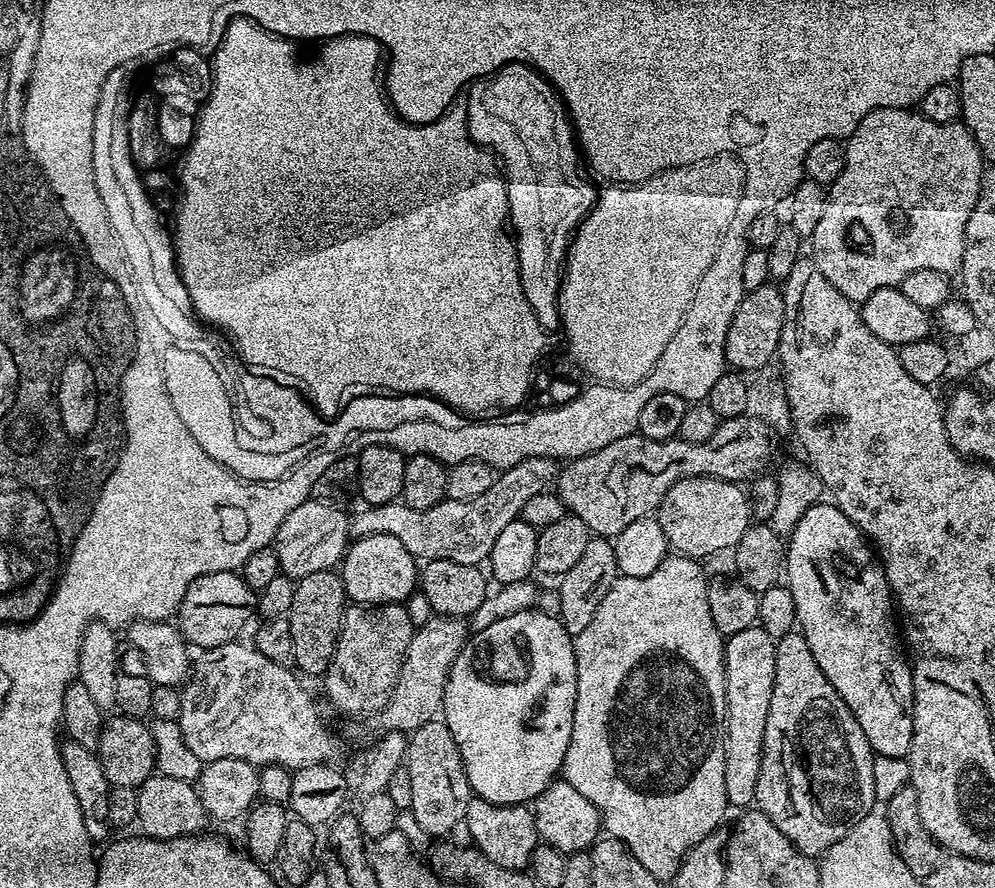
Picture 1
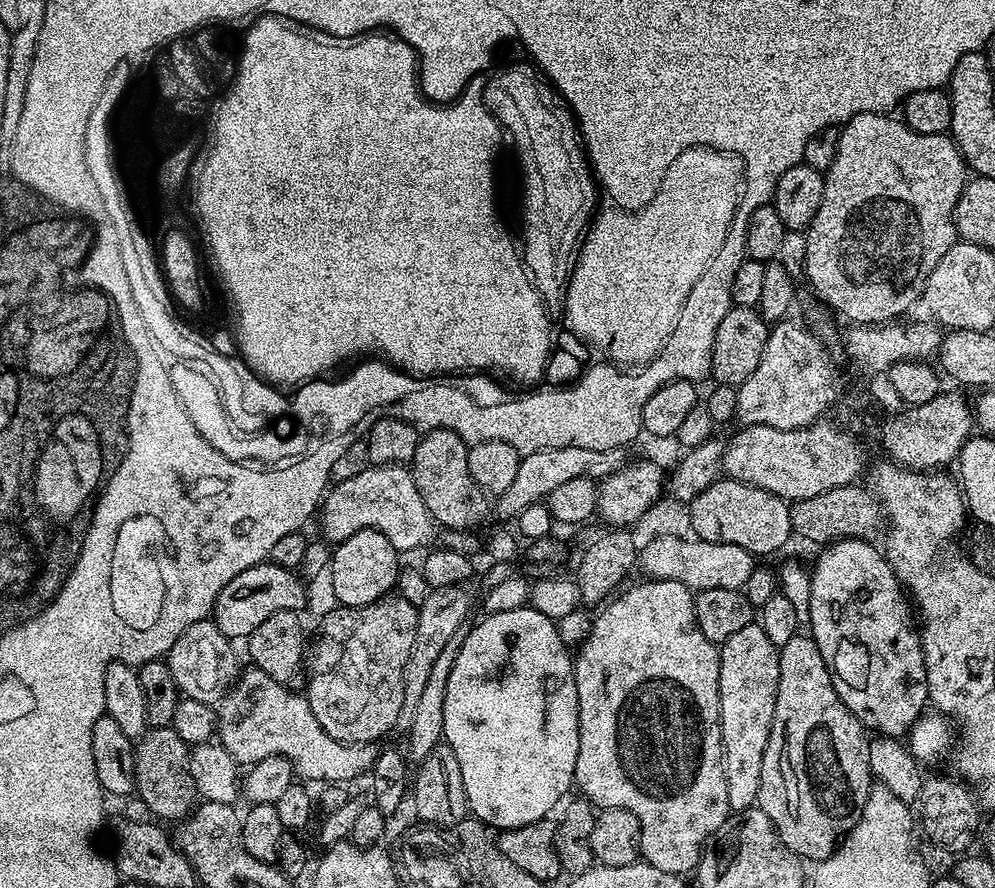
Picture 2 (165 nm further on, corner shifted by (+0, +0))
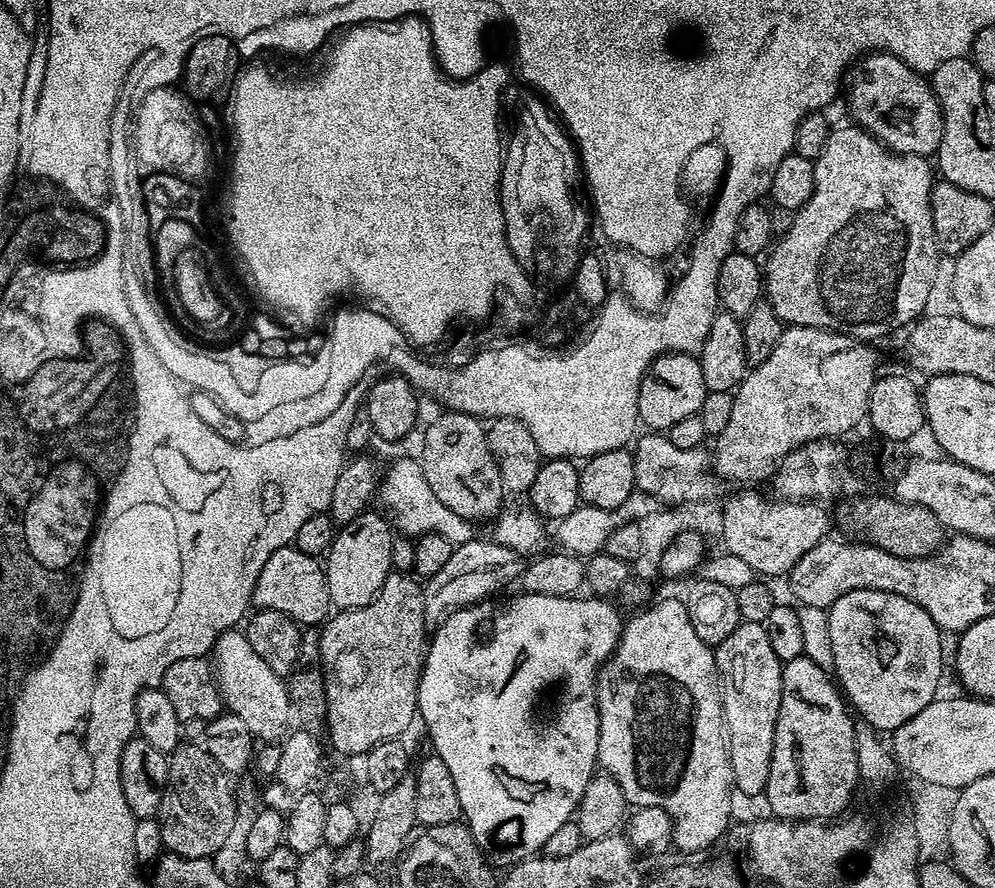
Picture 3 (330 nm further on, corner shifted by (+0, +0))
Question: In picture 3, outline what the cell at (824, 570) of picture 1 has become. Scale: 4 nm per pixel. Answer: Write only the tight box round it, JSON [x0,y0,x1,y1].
[828,590,944,734]

